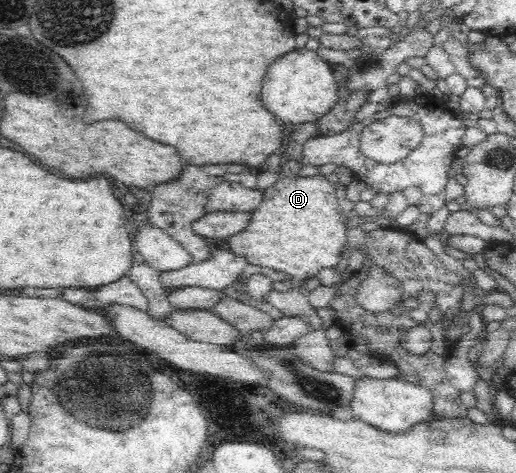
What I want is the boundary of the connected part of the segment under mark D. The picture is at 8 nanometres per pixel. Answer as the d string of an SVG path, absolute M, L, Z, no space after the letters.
M318 120L303 124L293 124L289 134L288 144L285 151L281 154L282 168L279 171L280 177L267 190L263 190L263 201L259 207L250 211L251 221L241 232L233 234L227 238L229 248L235 254L247 259L249 264L258 264L274 268L277 271L289 273L294 280L308 279L324 266L336 266L339 262L339 253L343 246L347 246L347 213L339 206L339 199L336 198L335 185L326 179L325 175L299 176L299 170L303 165L304 144L310 138L317 137Z

